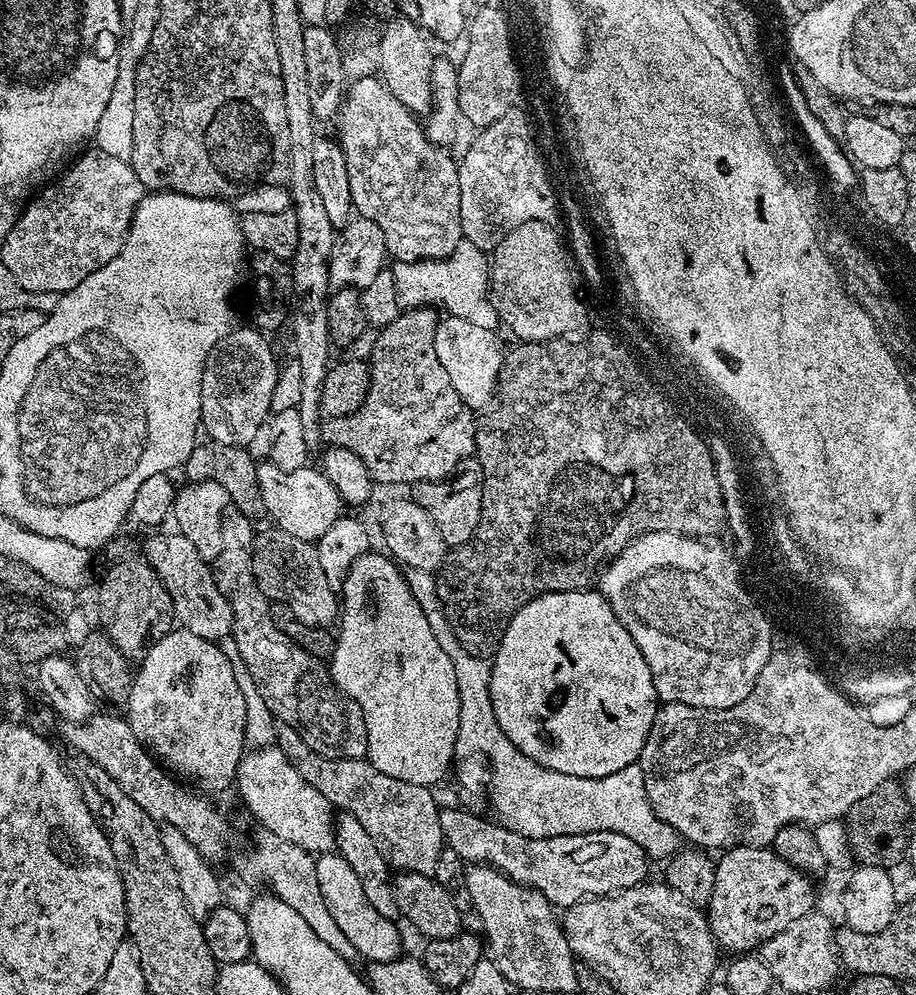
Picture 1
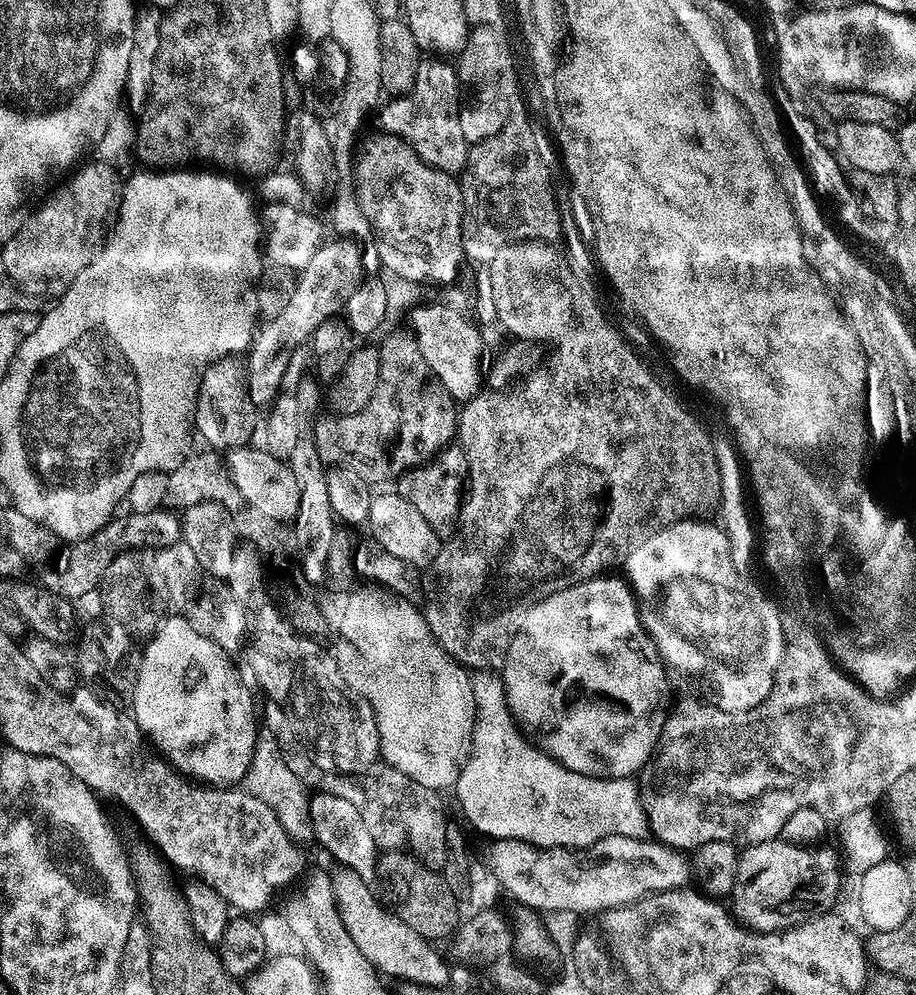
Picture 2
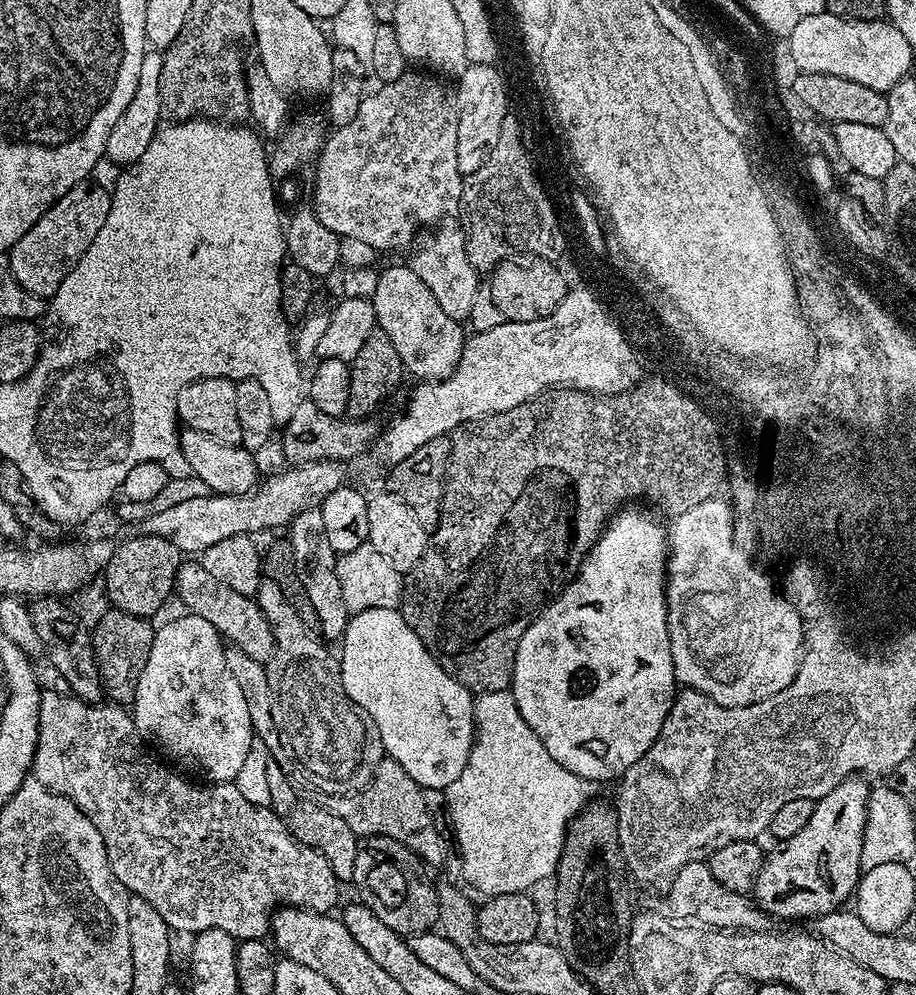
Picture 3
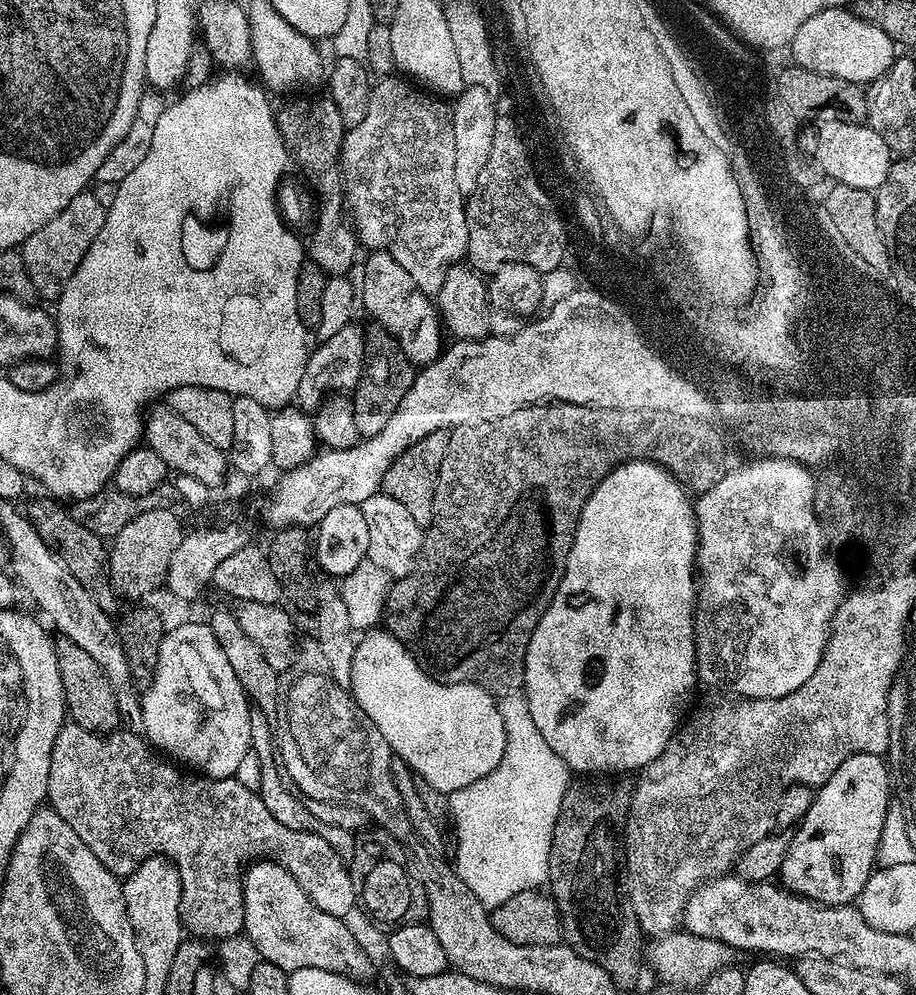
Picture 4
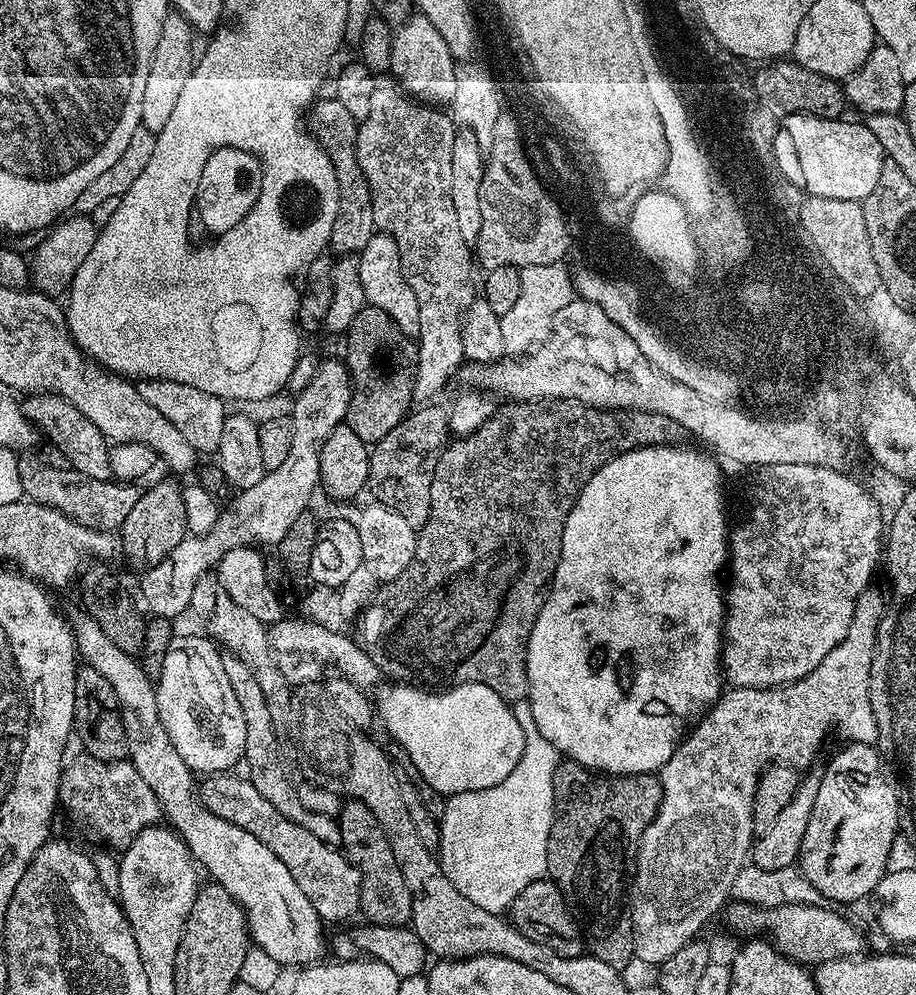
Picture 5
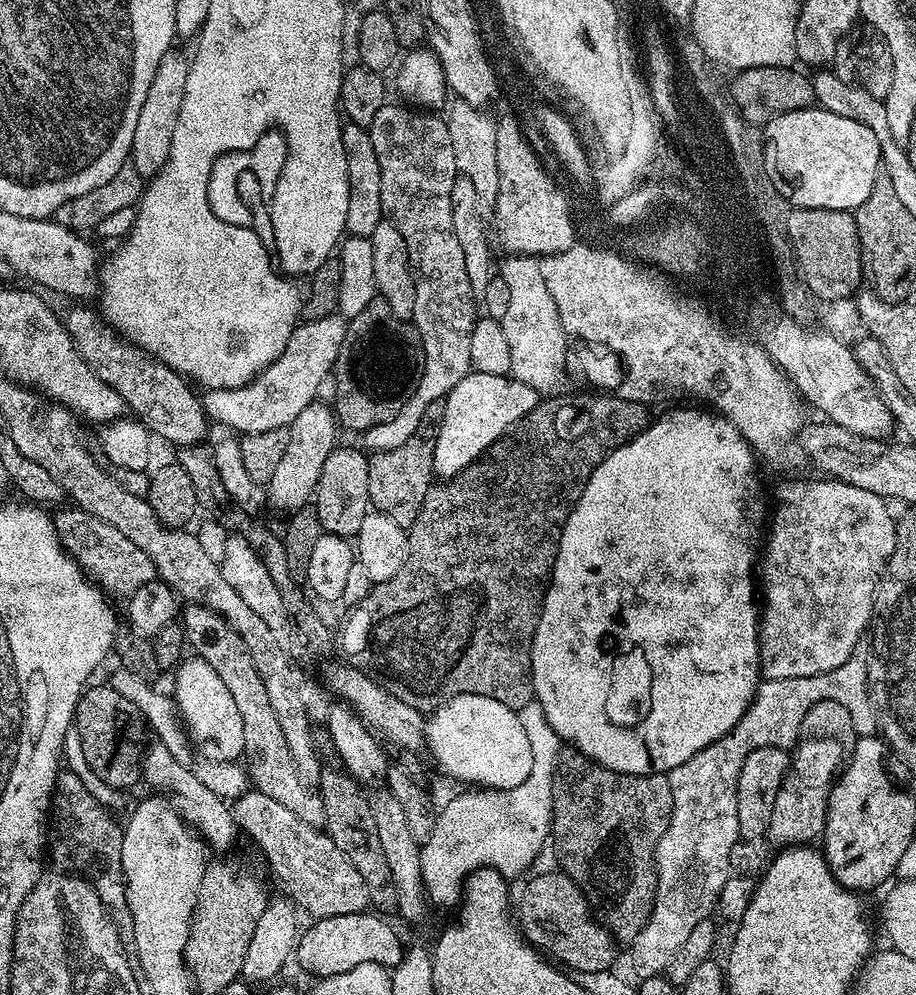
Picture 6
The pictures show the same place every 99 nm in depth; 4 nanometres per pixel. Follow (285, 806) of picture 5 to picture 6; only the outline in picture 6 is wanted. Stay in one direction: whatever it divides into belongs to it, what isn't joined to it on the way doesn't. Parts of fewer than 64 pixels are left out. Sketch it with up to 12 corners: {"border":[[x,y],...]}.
{"border":[[189,603],[187,647],[238,706],[255,791],[323,829],[246,642],[217,612]]}

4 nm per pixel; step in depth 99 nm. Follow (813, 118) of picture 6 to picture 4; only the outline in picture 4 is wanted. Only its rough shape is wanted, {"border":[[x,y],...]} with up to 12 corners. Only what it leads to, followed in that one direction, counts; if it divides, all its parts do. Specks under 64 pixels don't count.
{"border":[[867,123],[816,128],[816,158],[838,184],[875,190],[894,153]]}

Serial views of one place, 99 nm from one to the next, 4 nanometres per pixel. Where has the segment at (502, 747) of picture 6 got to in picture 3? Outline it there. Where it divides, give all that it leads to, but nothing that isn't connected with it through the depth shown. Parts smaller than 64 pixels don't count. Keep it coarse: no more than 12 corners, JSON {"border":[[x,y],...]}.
{"border":[[392,606],[344,631],[346,694],[425,790],[468,764],[474,696]]}

